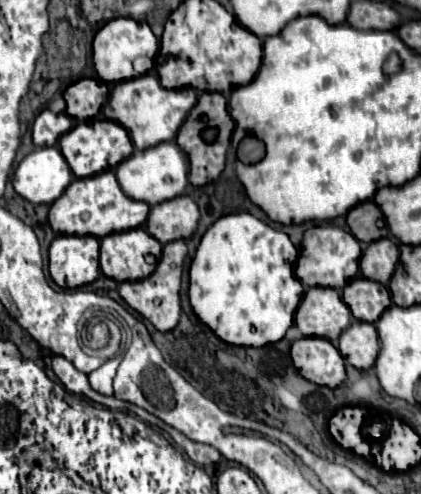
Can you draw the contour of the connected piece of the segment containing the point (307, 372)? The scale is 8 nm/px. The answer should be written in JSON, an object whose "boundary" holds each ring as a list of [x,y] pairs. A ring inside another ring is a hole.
{"boundary":[[[302,337],[292,343],[290,357],[300,375],[316,385],[338,387],[344,377],[344,357],[322,337]]]}

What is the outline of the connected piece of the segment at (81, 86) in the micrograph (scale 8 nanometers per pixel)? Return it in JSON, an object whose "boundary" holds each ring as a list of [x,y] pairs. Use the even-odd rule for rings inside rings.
{"boundary":[[[80,79],[64,91],[66,113],[76,121],[88,121],[96,117],[106,103],[108,85],[98,79]]]}

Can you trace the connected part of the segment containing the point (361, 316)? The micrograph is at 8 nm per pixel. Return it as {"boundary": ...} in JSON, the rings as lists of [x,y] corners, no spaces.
{"boundary":[[[356,277],[350,281],[350,285],[344,287],[342,299],[350,307],[354,319],[368,323],[376,323],[380,315],[392,305],[390,291],[384,285],[364,277]]]}

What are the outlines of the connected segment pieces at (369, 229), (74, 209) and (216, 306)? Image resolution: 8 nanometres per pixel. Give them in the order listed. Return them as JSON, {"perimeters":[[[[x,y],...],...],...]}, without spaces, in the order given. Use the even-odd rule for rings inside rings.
{"perimeters":[[[[364,201],[348,211],[346,223],[350,227],[350,233],[358,241],[372,243],[372,241],[388,235],[384,229],[384,221],[380,221],[380,217],[382,217],[382,213],[380,213],[378,205],[374,205],[374,201]]],[[[114,171],[98,173],[94,177],[74,179],[62,197],[50,205],[48,223],[54,229],[54,233],[62,235],[92,235],[92,237],[106,237],[110,233],[122,231],[122,229],[136,229],[142,227],[146,221],[146,213],[150,207],[144,201],[134,201],[128,195],[122,193]]],[[[250,213],[224,215],[210,225],[204,233],[196,255],[190,265],[190,289],[188,299],[196,317],[208,325],[216,337],[238,347],[264,347],[284,339],[288,327],[294,321],[294,311],[302,301],[304,285],[294,277],[294,261],[298,249],[292,245],[286,233],[272,229]]]]}

